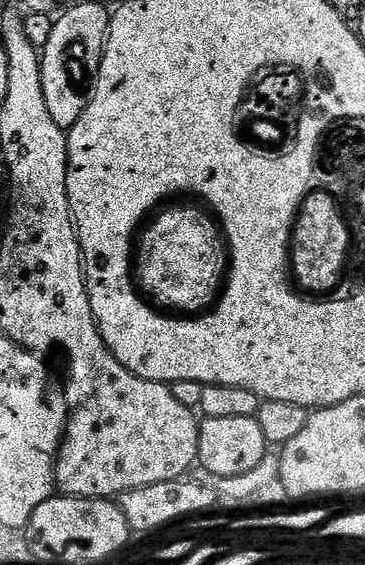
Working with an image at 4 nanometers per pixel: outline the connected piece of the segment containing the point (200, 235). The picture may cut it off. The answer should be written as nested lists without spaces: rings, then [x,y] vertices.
[[[177,205],[174,209],[164,209],[162,208],[144,226],[145,234],[143,234],[143,229],[136,242],[135,281],[140,292],[154,306],[165,311],[176,311],[181,315],[197,315],[216,306],[224,290],[227,274],[231,268],[229,242],[225,240],[225,231],[221,228],[216,216],[210,215],[204,208],[201,210],[196,209],[193,205]]]

